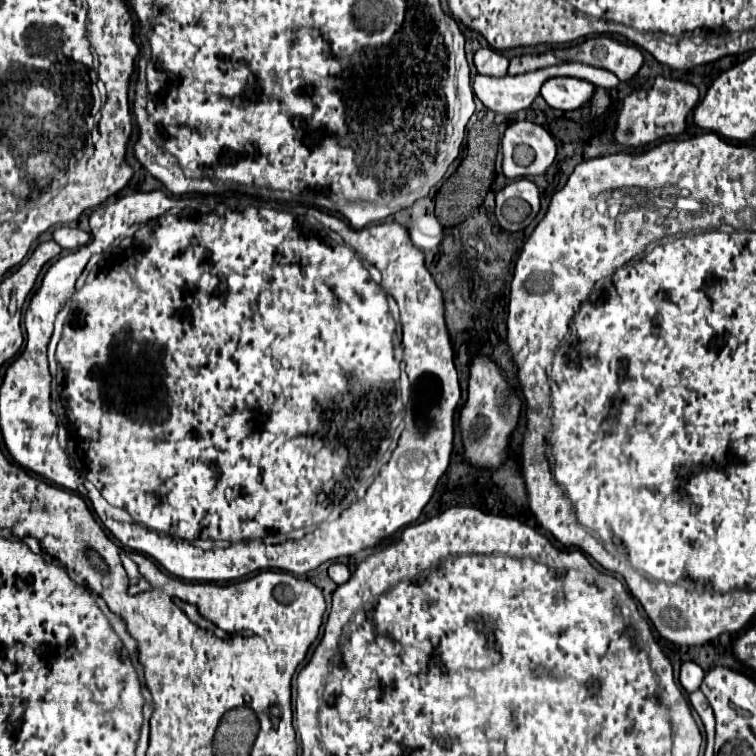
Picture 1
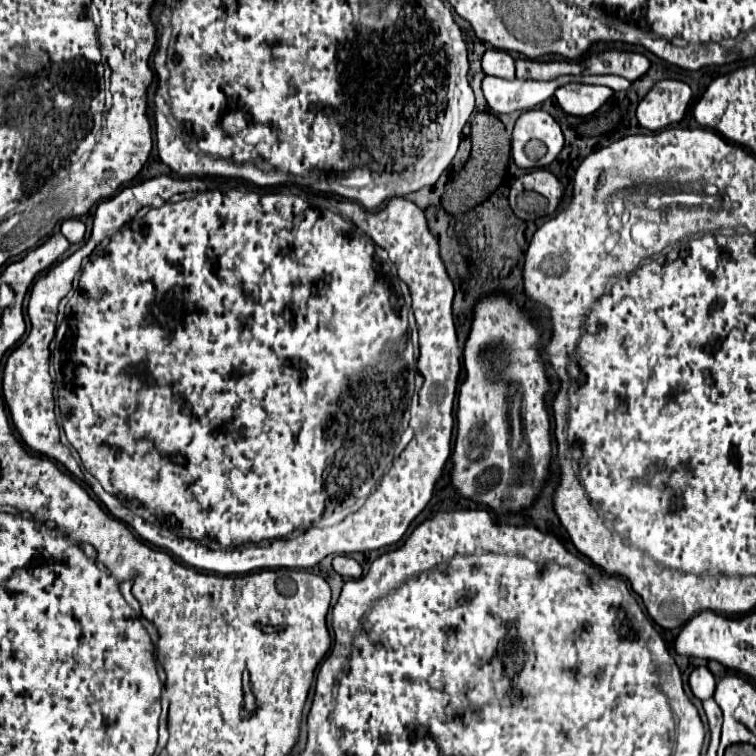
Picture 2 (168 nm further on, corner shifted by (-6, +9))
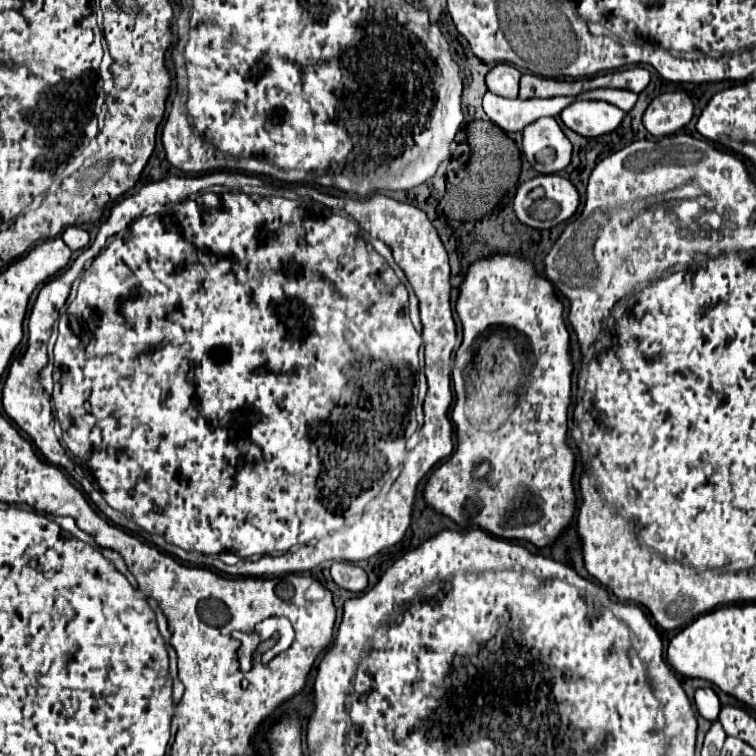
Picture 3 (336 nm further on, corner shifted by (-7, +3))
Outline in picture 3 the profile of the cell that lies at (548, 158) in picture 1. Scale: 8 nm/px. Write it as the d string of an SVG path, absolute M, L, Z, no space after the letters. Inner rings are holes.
M541 117L523 129L523 155L539 173L557 173L571 161L571 143L553 117Z

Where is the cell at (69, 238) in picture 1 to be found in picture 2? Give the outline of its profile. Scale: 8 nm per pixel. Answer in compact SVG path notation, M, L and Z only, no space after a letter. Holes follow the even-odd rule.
M66 219L62 223L62 235L70 241L70 243L80 243L84 239L86 227L80 219Z

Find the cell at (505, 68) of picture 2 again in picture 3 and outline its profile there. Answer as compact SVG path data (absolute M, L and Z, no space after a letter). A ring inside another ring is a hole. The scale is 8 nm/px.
M499 63L489 69L487 73L487 87L489 91L503 95L503 97L517 97L519 93L519 69L509 63Z

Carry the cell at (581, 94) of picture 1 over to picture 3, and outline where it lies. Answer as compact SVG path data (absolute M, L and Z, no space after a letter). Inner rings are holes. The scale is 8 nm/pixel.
M575 101L561 111L563 123L583 137L611 133L625 117L625 111L607 101Z

